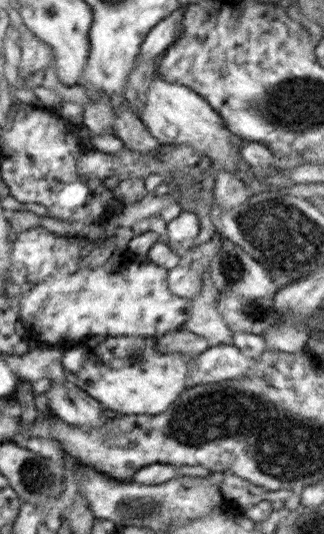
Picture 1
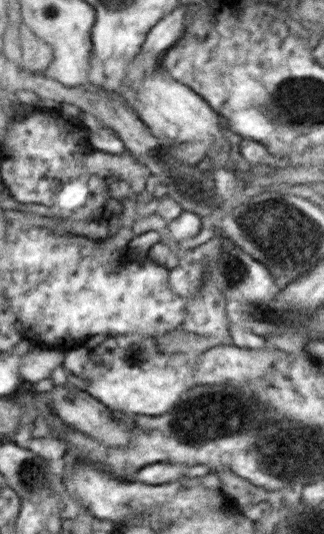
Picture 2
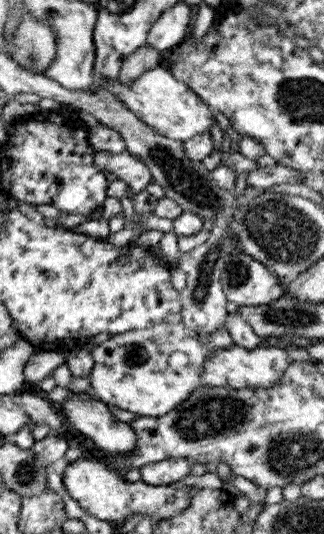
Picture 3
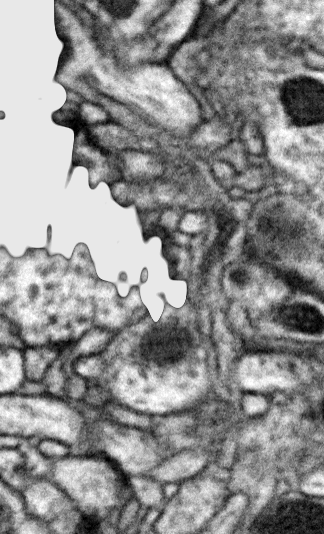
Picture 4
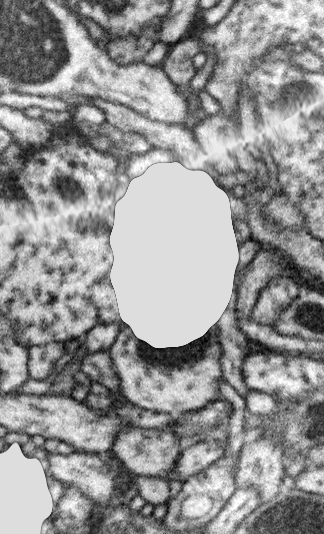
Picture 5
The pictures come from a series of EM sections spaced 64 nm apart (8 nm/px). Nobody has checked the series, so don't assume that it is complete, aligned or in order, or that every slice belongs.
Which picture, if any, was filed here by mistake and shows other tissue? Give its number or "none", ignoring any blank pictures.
none

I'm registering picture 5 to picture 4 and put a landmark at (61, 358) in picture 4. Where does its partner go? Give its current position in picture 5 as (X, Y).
(66, 356)

